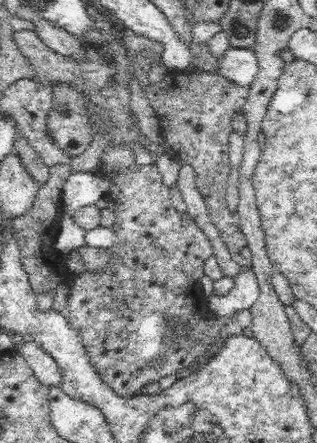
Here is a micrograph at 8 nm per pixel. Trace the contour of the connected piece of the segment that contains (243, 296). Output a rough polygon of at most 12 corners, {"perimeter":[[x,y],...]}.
{"perimeter":[[251,266],[241,268],[230,292],[208,298],[217,318],[250,310],[260,286]]}

